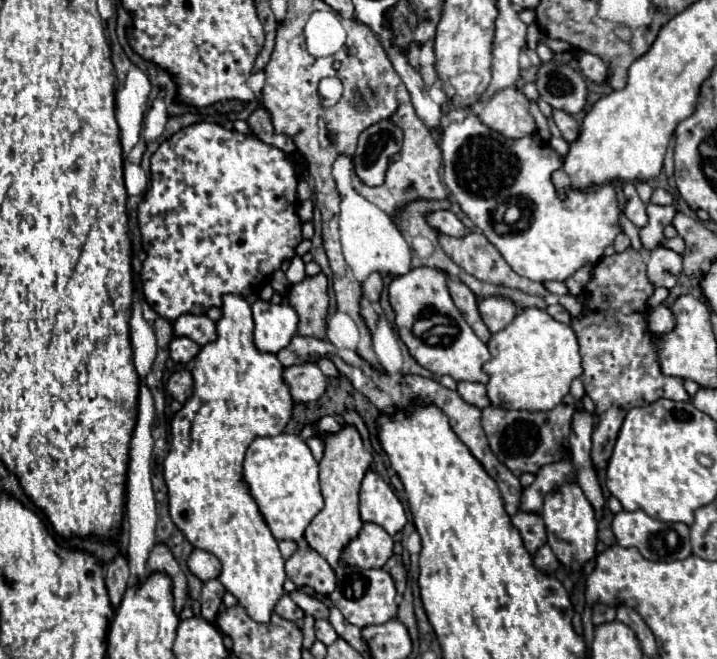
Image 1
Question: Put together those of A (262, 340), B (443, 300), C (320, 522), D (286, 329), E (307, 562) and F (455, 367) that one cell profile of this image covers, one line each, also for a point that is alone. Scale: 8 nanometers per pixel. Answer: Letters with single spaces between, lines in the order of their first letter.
A D
B F
C
E

